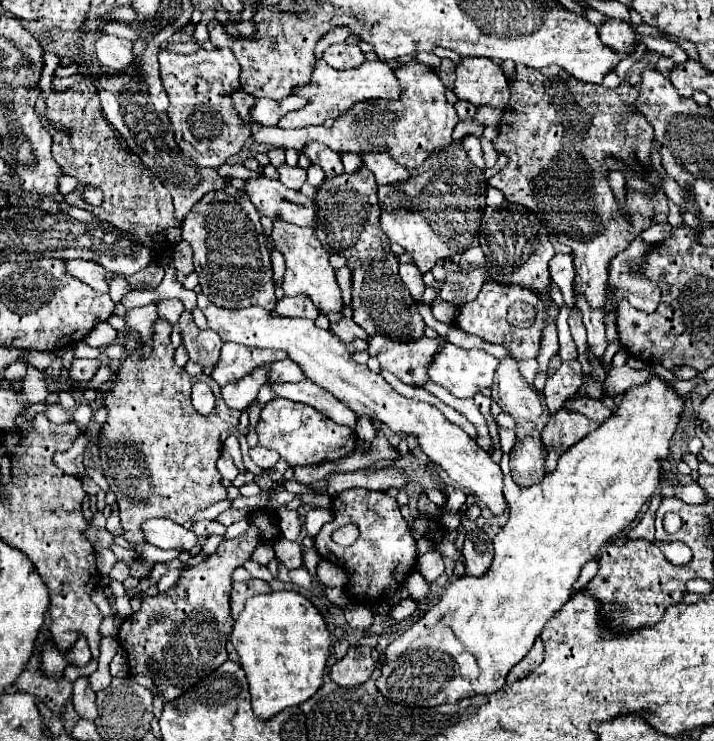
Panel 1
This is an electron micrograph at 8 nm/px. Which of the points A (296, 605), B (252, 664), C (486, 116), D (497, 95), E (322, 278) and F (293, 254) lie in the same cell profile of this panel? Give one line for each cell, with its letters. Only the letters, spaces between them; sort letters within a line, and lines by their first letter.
A B
C
D
E F

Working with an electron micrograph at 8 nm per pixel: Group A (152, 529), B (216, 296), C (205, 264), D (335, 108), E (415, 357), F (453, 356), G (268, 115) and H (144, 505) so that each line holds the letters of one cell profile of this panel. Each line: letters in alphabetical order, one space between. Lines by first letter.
A
B C
D
E
F
G
H

